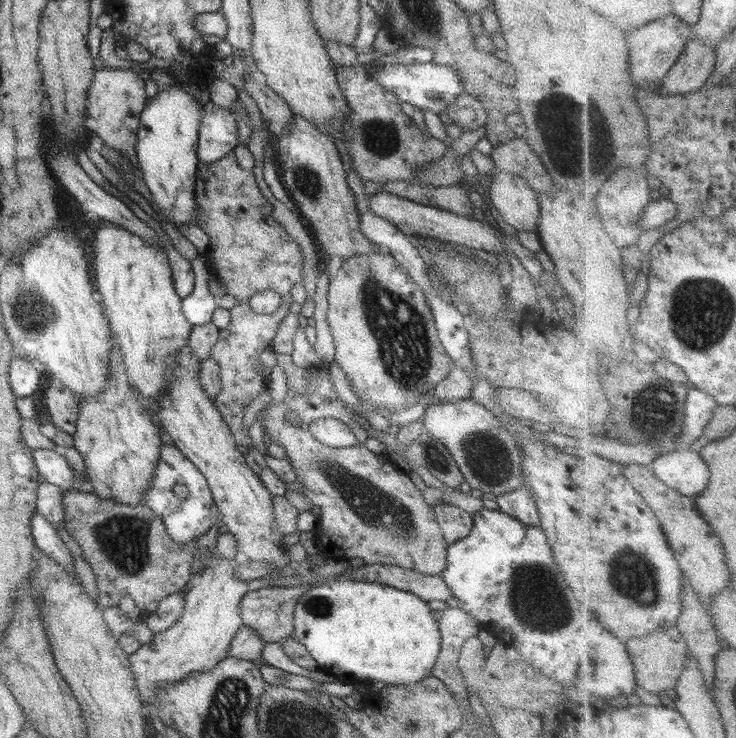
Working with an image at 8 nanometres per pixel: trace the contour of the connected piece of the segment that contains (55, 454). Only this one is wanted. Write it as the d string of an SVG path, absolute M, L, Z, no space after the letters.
M38 449L32 452L33 461L39 475L47 483L54 484L64 491L72 489L75 483L75 470L70 461L60 451L54 449Z

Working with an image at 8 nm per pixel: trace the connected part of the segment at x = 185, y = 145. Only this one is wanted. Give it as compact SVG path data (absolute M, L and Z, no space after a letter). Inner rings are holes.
M177 82L147 99L140 115L140 128L134 148L137 169L150 189L154 202L174 226L198 226L198 206L195 199L197 142L202 129L204 105Z

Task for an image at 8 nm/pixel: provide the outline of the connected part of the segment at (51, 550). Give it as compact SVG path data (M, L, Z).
M37 510L31 516L31 533L38 550L57 560L76 580L72 555L62 539L58 537L55 526Z

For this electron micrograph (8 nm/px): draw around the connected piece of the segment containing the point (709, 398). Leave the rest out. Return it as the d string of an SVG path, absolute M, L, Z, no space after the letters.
M693 386L687 404L685 434L679 438L677 450L689 450L700 436L705 436L705 430L720 407L715 396Z

